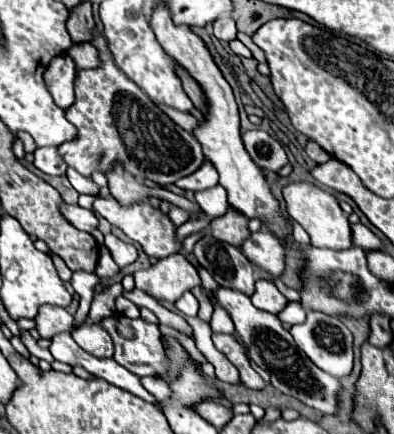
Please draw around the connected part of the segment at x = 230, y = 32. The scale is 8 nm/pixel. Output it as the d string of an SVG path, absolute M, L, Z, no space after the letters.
M231 16L219 18L217 22L213 22L213 34L215 34L217 40L223 40L223 42L231 42L231 40L235 40L235 36L237 36L235 20L233 20Z

